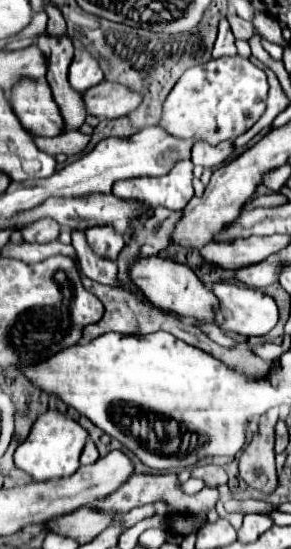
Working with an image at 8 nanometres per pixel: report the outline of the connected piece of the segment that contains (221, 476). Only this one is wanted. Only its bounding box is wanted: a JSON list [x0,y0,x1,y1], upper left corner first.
[191,468,227,486]

